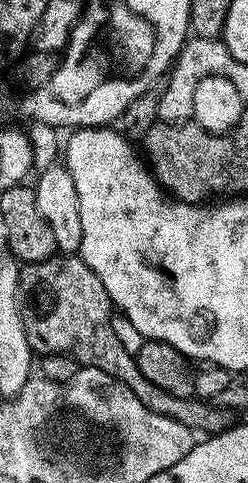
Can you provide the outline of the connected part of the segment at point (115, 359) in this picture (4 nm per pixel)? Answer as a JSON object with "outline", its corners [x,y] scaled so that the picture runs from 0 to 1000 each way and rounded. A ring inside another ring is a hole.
{"outline":[[[222,530],[194,538],[101,545],[73,561],[73,615],[105,702],[141,735],[270,733],[331,758],[367,758],[452,778],[464,791],[496,791],[556,822],[565,836],[581,836],[645,861],[710,870],[730,882],[750,884],[754,892],[835,890],[827,896],[847,903],[895,896],[899,851],[875,839],[863,843],[863,836],[835,836],[794,820],[694,820],[661,812],[661,803],[629,803],[629,795],[613,795],[613,787],[597,787],[581,770],[565,770],[544,735],[500,725],[468,687],[456,685],[448,652],[468,642],[460,627],[448,625],[419,588],[403,588],[403,571],[387,571],[387,563],[371,563],[371,555],[355,555],[355,547],[323,530]]]}

